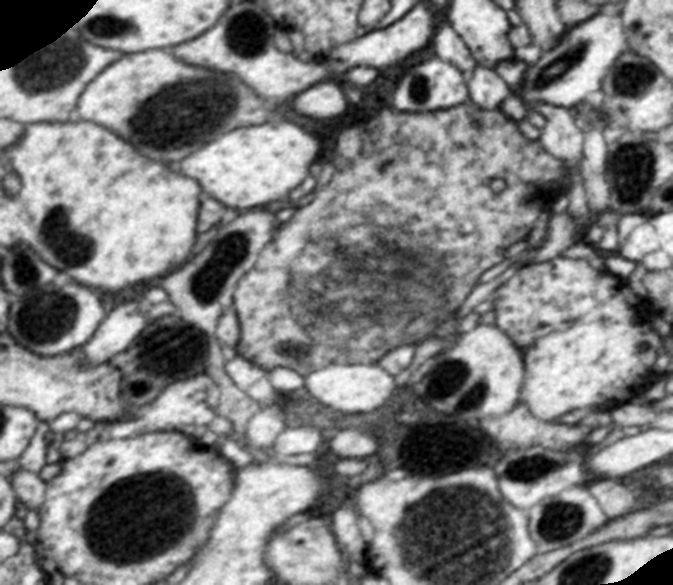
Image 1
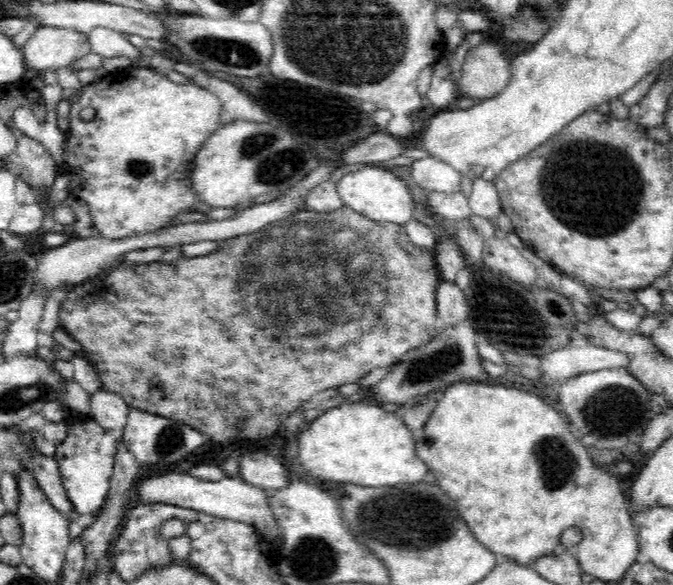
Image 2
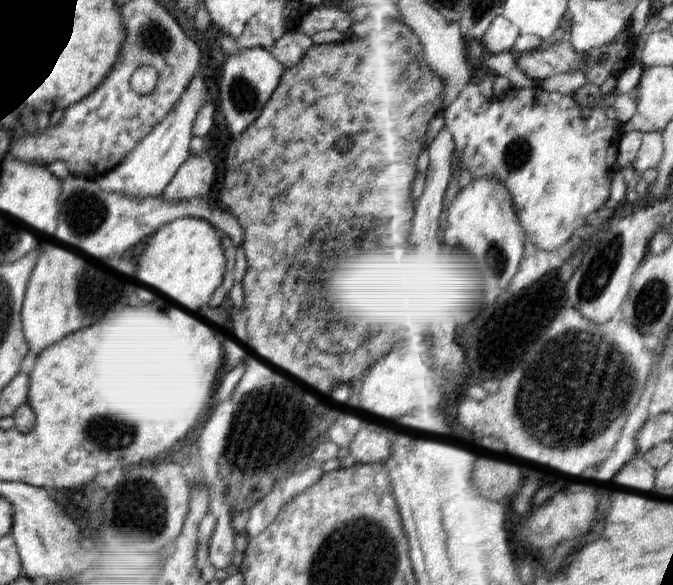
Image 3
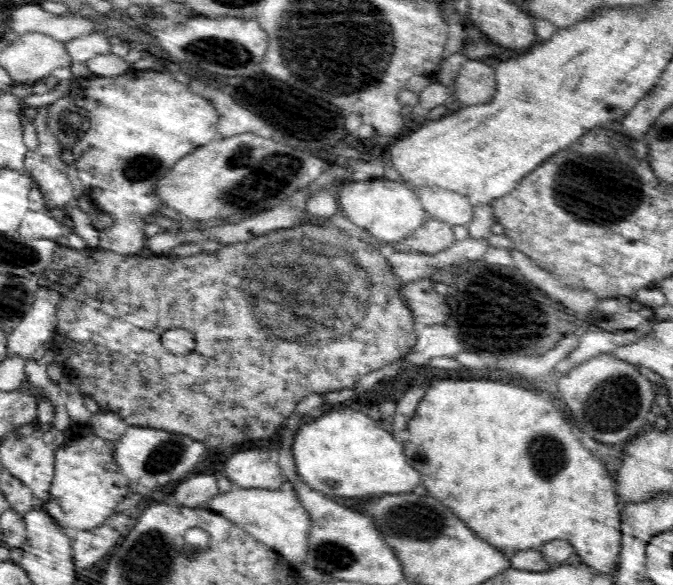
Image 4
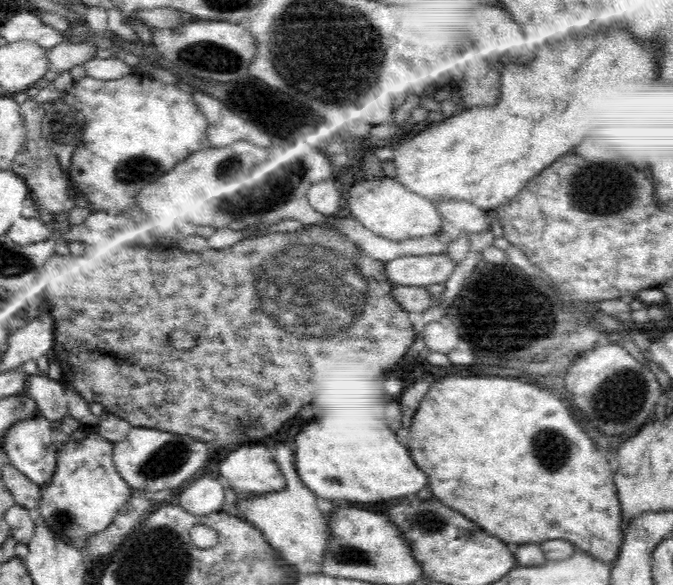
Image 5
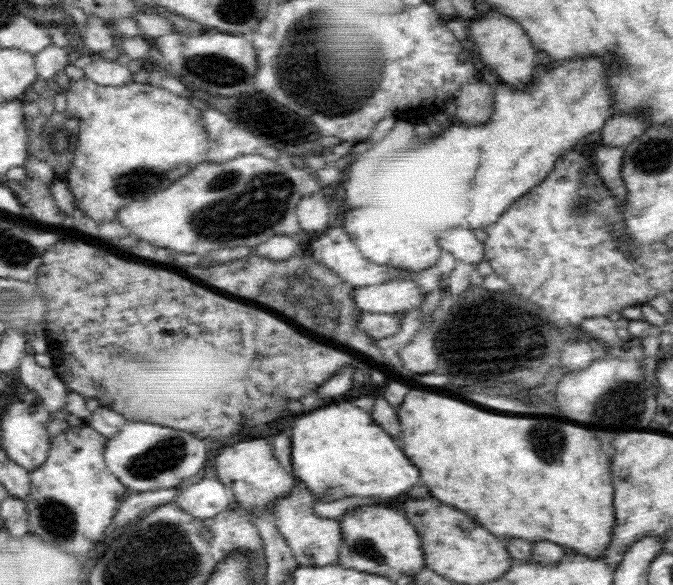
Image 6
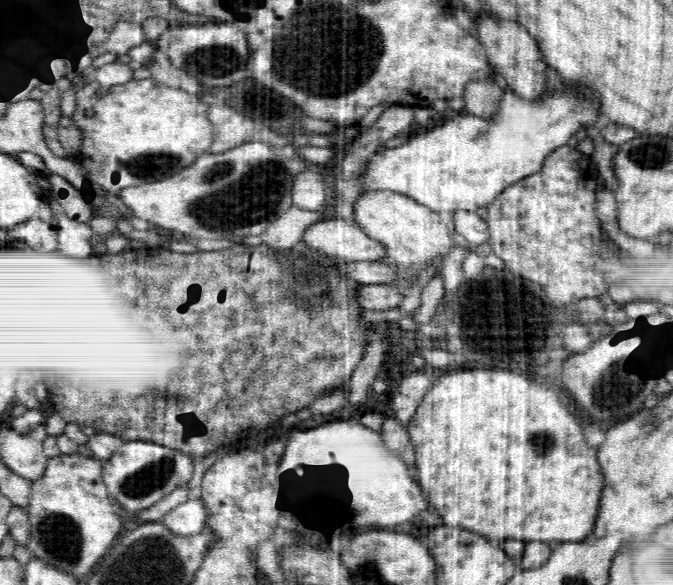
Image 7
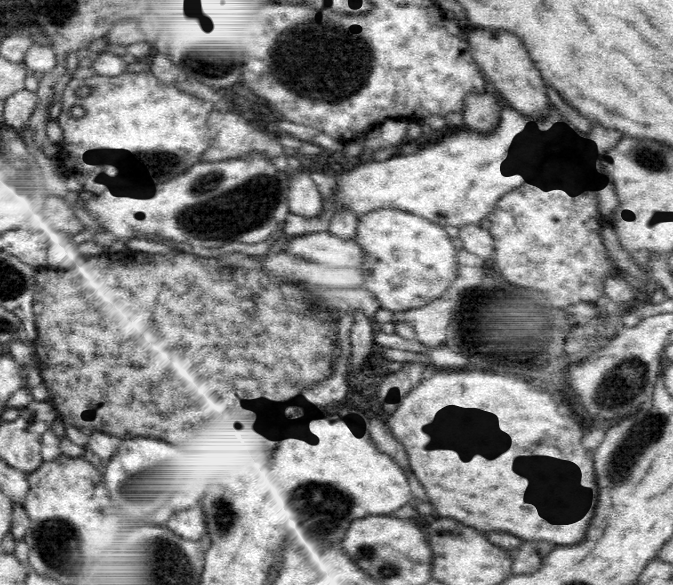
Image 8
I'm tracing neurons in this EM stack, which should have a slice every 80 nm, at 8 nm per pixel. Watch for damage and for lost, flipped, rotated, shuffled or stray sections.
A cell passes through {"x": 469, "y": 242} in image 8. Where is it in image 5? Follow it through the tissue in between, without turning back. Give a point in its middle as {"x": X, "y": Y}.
{"x": 463, "y": 214}

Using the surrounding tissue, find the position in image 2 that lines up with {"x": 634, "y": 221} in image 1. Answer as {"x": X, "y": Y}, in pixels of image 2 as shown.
{"x": 24, "y": 233}

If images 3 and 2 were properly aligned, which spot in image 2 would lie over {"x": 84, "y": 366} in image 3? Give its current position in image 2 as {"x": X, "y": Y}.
{"x": 499, "y": 509}

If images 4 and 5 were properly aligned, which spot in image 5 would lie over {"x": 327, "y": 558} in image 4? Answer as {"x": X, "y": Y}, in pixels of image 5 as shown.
{"x": 333, "y": 555}

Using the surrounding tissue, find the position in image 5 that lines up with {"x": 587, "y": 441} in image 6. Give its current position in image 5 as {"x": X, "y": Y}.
{"x": 586, "y": 444}

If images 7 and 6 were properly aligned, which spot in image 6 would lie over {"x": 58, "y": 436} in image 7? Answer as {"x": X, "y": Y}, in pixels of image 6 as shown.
{"x": 59, "y": 415}

